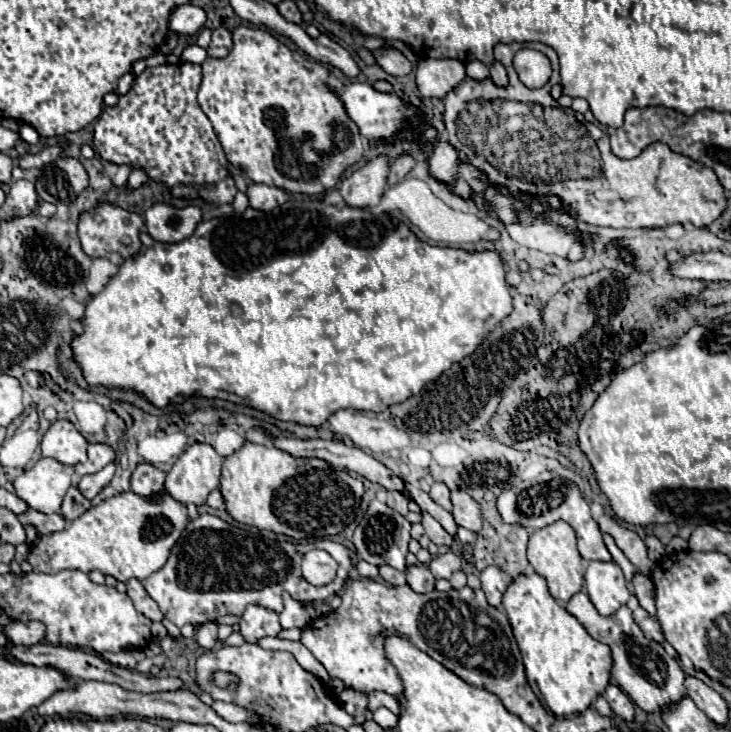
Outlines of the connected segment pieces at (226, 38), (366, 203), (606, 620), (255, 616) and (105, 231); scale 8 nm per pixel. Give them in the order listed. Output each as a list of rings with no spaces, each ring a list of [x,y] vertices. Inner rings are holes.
[[[226,28],[213,30],[209,49],[219,50],[219,58],[221,58],[226,56],[226,52],[230,52],[230,48],[232,48],[232,34]]]
[[[376,156],[368,160],[362,168],[354,170],[348,178],[340,182],[344,202],[356,208],[374,208],[388,186],[388,170],[388,156]]]
[[[576,592],[568,602],[566,610],[576,616],[576,620],[586,628],[586,632],[596,638],[602,644],[608,644],[612,650],[612,678],[614,682],[632,698],[636,706],[640,706],[646,712],[660,712],[664,706],[680,700],[686,696],[684,678],[680,664],[676,658],[668,656],[662,644],[648,640],[642,630],[638,628],[632,610],[628,606],[622,606],[614,616],[600,616],[594,604],[590,602],[586,592]]]
[[[248,606],[240,618],[240,632],[252,644],[264,636],[276,636],[280,632],[278,614],[262,606]]]
[[[98,202],[94,212],[82,212],[80,220],[78,220],[78,238],[82,244],[82,250],[90,256],[90,258],[106,258],[112,264],[122,264],[126,258],[134,256],[136,252],[140,252],[142,242],[140,242],[140,228],[144,224],[144,218],[136,212],[128,212],[116,204],[110,202]],[[122,236],[130,236],[132,238],[132,246],[122,246],[120,238]]]

